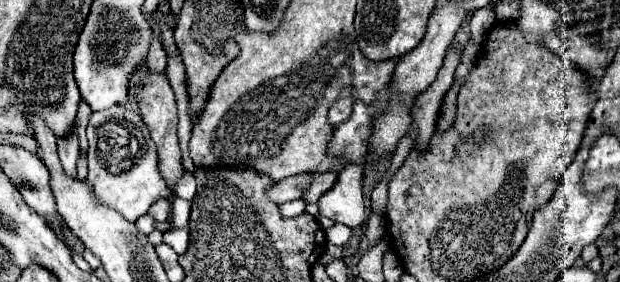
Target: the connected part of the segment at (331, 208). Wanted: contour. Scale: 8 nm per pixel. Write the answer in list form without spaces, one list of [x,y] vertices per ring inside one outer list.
[[[345,166],[339,174],[339,182],[331,188],[331,192],[325,192],[317,206],[319,214],[325,218],[331,218],[333,222],[341,222],[349,228],[357,228],[365,222],[365,204],[361,194],[361,180],[363,180],[363,168],[361,166]]]

